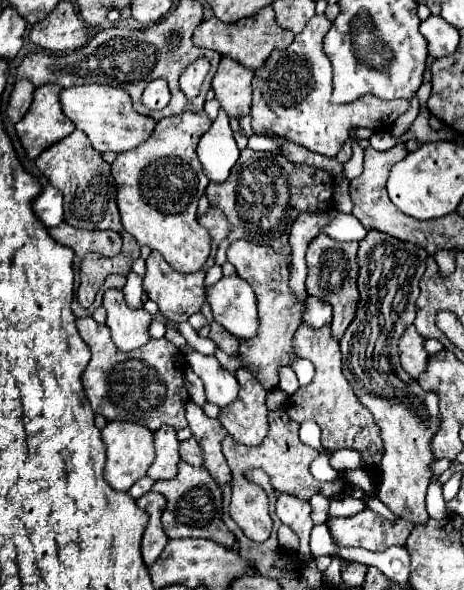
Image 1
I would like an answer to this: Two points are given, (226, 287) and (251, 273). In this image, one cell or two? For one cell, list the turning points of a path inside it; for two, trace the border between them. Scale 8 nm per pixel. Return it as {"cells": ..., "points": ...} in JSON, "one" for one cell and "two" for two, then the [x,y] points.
{"cells":"two","points":[[236,274],[246,281],[256,294],[259,321],[256,336],[241,342]]}

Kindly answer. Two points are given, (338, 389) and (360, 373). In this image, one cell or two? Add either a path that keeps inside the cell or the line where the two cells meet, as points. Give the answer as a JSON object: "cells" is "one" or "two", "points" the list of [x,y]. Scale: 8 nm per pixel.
{"cells":"two","points":[[339,342],[342,373],[352,386],[353,392],[360,400],[360,403],[374,416],[384,444],[384,455]]}

